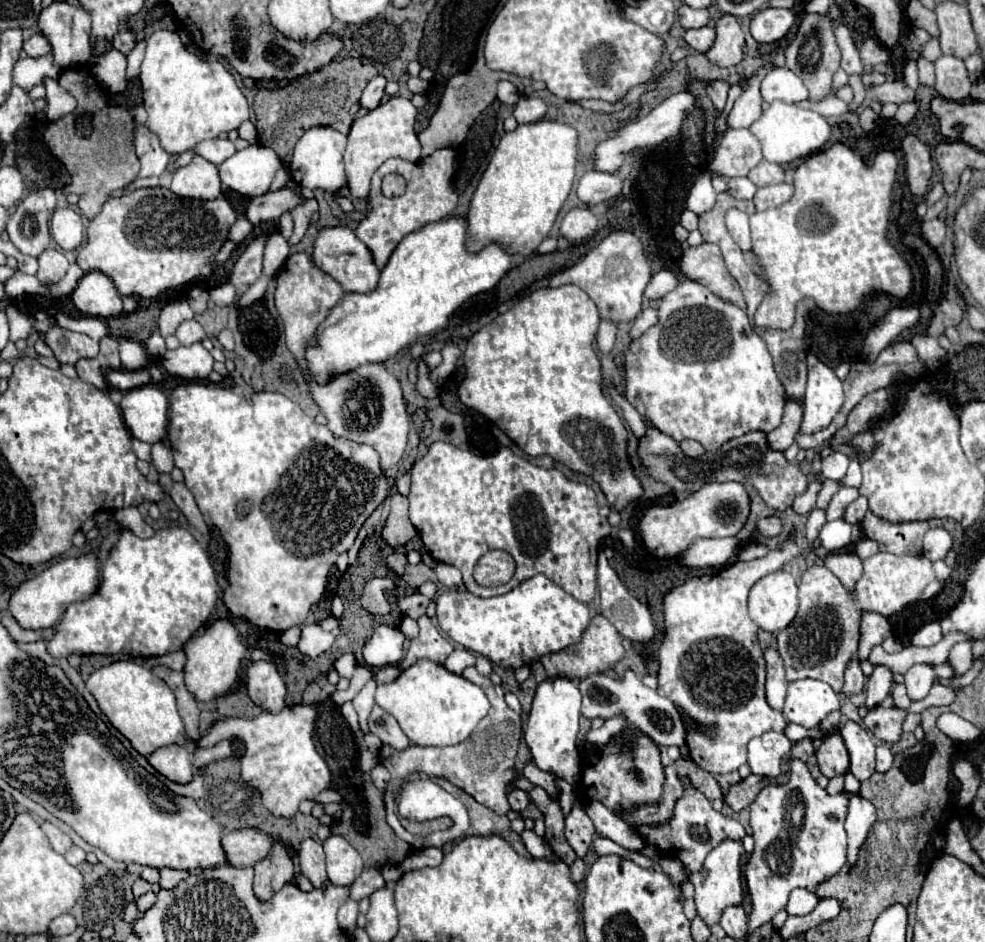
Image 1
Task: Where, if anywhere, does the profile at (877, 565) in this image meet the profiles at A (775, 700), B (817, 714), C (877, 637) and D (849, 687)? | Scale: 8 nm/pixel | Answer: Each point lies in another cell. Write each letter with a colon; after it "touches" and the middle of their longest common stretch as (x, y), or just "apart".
A: touches (783, 663)
B: touches (806, 678)
C: touches (859, 623)
D: touches (847, 663)

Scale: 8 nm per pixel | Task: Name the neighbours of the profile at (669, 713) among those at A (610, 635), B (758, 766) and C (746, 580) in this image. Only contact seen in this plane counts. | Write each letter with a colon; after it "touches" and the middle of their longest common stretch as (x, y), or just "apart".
A: touches (595, 674)
B: apart
C: touches (674, 705)

